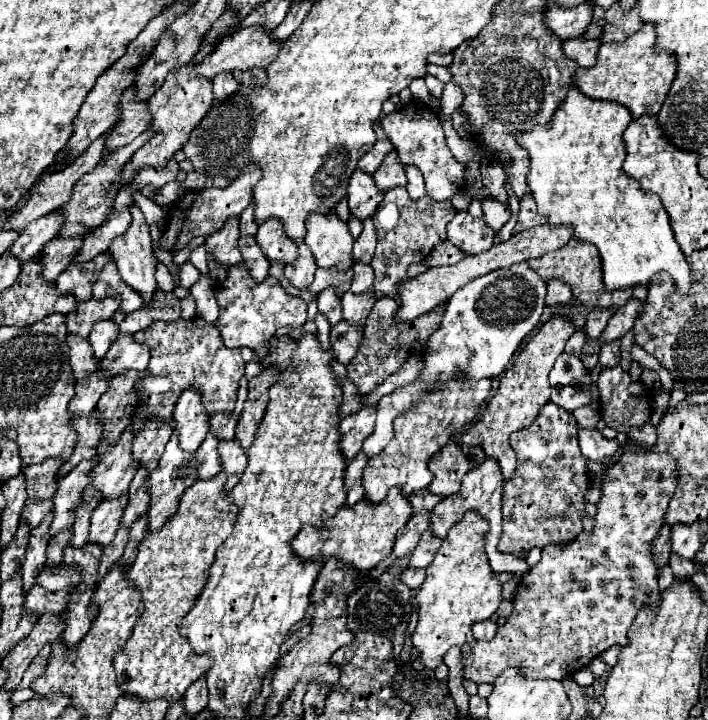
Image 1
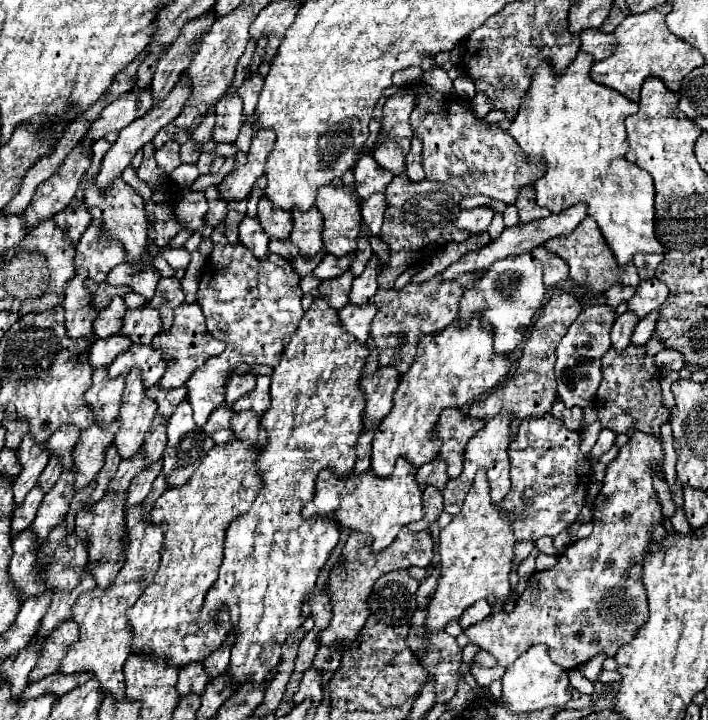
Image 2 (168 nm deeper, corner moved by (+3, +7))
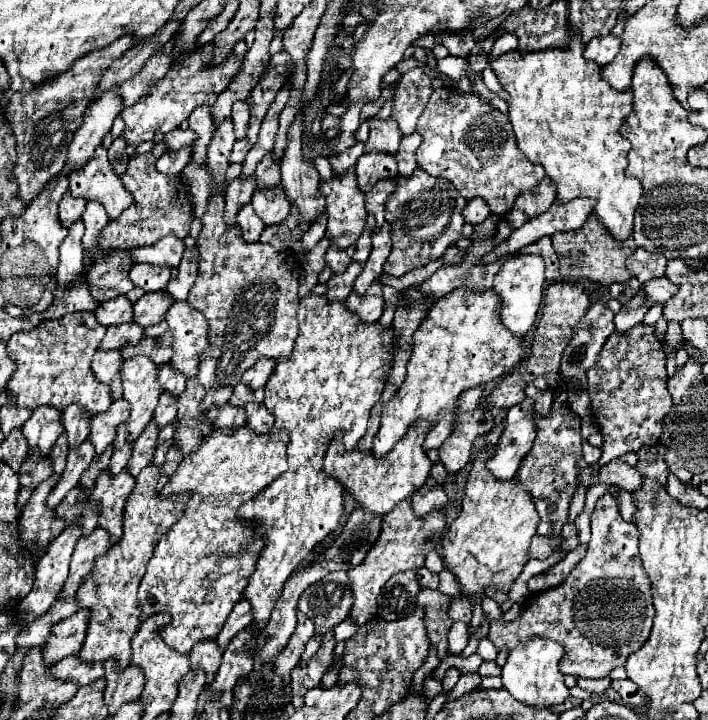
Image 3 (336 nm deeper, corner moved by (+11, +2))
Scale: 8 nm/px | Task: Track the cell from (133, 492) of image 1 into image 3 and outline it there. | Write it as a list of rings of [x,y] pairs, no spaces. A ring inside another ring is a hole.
[[[167,392],[161,394],[159,404],[155,408],[155,414],[153,414],[153,422],[159,428],[165,428],[167,424],[171,424],[175,420],[175,414],[177,414],[177,398],[167,396]]]

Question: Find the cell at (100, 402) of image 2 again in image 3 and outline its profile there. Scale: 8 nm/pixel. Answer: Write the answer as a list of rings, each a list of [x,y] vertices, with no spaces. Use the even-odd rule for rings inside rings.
[[[111,350],[111,352],[95,352],[93,362],[91,362],[91,370],[95,374],[95,380],[99,380],[101,384],[111,388],[111,400],[119,400],[121,398],[121,378],[119,378],[119,368],[123,364],[123,358],[119,354],[119,350]]]

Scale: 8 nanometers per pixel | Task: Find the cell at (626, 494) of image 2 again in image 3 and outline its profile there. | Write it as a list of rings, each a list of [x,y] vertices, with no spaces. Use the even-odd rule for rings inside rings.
[[[607,486],[605,494],[597,500],[595,510],[591,514],[591,539],[587,544],[585,558],[569,572],[563,584],[531,594],[527,598],[527,606],[523,608],[521,616],[511,622],[491,622],[487,638],[501,650],[513,650],[519,644],[527,644],[531,638],[547,638],[563,644],[565,656],[561,660],[559,670],[563,674],[573,674],[577,678],[605,678],[617,666],[623,666],[627,656],[641,648],[651,632],[653,622],[653,602],[649,592],[649,580],[641,568],[639,558],[639,530],[635,524],[625,522],[619,512],[619,486]]]

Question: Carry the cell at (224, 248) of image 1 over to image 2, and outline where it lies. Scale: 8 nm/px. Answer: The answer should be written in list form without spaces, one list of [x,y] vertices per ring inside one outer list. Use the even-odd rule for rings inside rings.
[[[247,199],[243,201],[233,201],[229,203],[229,213],[225,219],[225,235],[231,243],[239,241],[239,221],[247,215]]]

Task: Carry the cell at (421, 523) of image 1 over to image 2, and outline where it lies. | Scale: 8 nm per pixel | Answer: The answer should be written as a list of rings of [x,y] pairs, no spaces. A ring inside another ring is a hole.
[[[427,487],[423,493],[423,509],[425,509],[425,517],[417,523],[411,523],[409,529],[411,531],[421,531],[427,529],[431,523],[435,523],[443,511],[443,495],[437,487]]]

